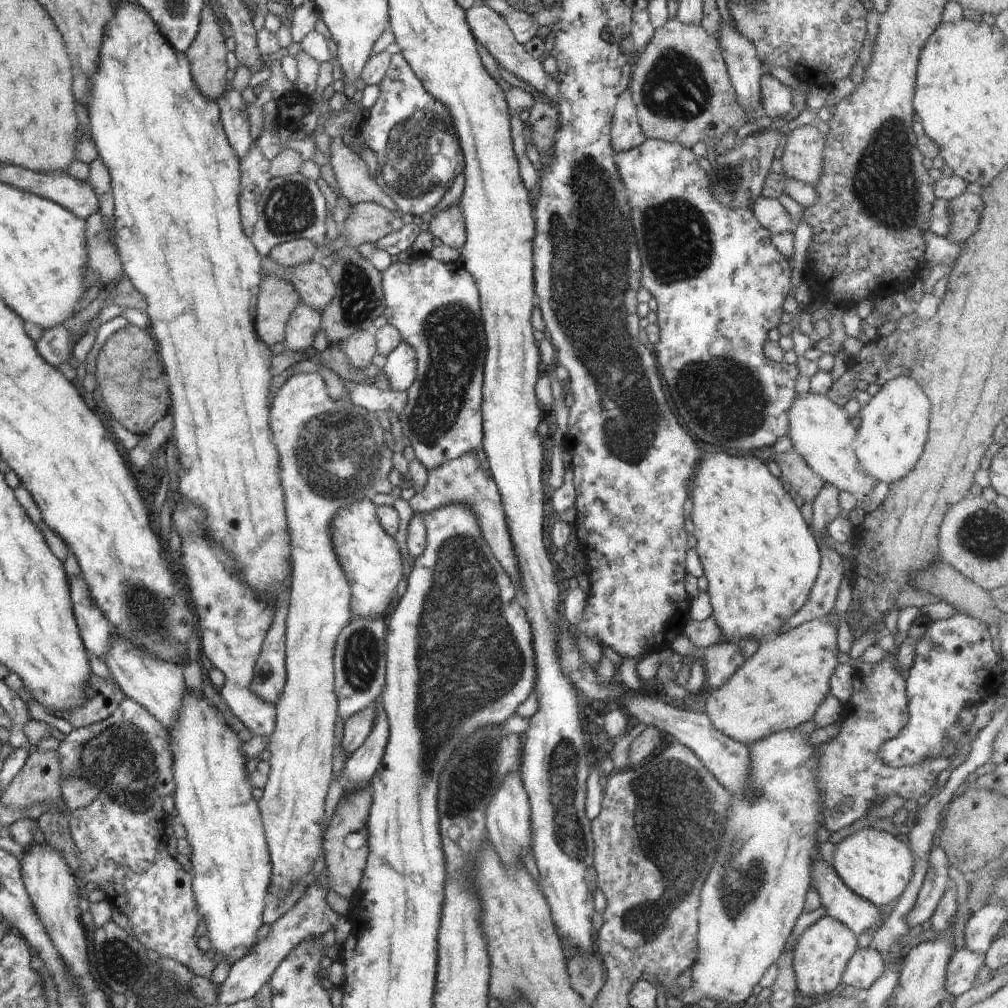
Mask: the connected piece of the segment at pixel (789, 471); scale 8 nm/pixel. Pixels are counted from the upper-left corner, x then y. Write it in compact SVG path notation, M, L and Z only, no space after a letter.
M793 449L785 454L776 453L774 461L782 469L782 479L790 483L805 503L812 503L825 486L824 480Z

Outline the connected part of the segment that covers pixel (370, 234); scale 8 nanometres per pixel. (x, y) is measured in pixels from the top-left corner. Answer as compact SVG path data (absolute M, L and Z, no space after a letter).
M362 202L350 206L350 215L346 222L344 222L342 226L338 226L338 237L340 237L342 233L345 233L349 237L346 245L357 247L363 243L376 243L378 240L401 230L404 226L405 224L401 218L394 216L394 214L385 207L377 203Z

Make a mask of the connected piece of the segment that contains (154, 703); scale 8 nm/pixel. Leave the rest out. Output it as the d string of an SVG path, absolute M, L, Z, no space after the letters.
M112 630L111 640L105 651L106 666L115 684L128 699L140 704L160 722L164 730L172 732L176 724L176 714L182 708L184 694L188 692L185 684L183 667L160 662L158 658L150 657L144 651L137 649L130 641L123 639L120 633Z

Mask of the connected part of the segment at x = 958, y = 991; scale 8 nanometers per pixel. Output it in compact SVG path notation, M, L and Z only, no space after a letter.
M956 949L946 968L946 992L956 998L971 990L976 982L976 974L986 964L984 955Z

